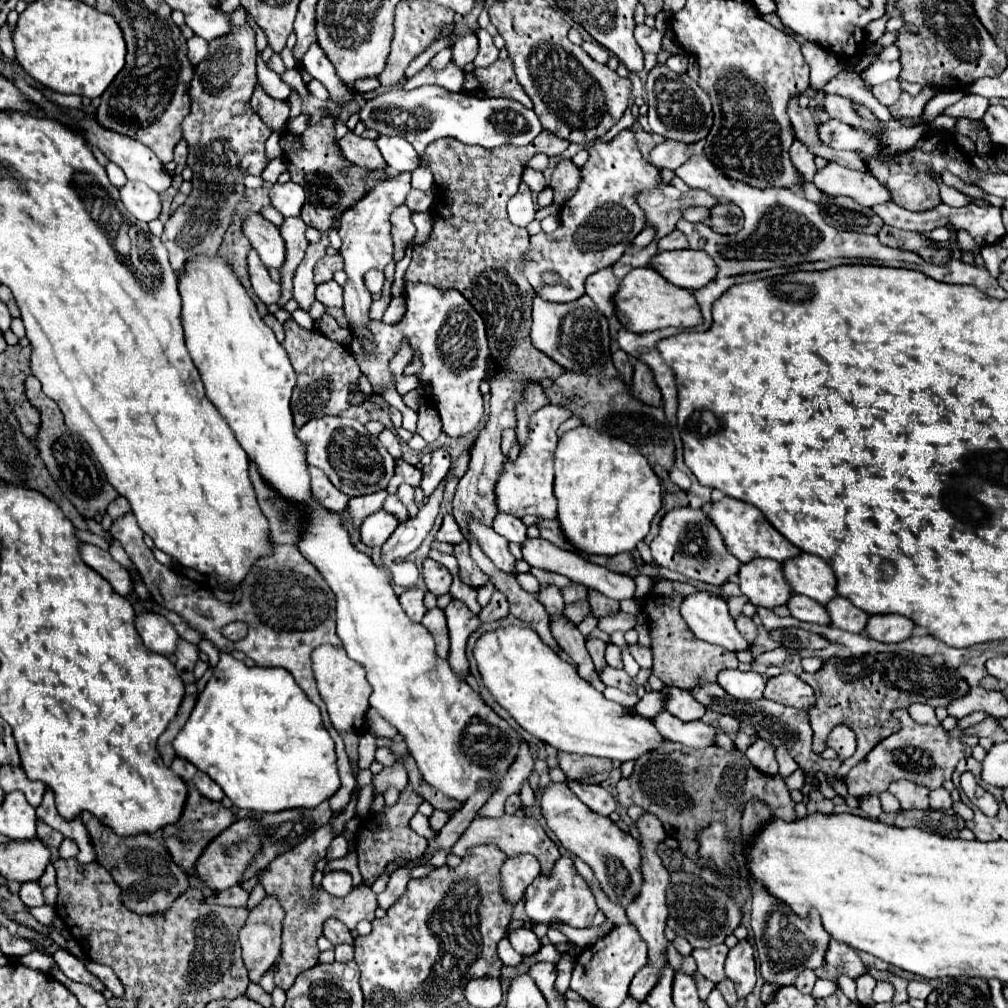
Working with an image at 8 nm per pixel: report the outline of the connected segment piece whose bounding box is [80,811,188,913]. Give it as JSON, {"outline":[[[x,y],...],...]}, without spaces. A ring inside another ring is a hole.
{"outline":[[[88,811],[82,813],[80,817],[90,833],[90,839],[96,851],[96,861],[104,869],[108,869],[114,881],[120,885],[122,901],[130,911],[134,913],[168,911],[172,903],[188,889],[188,875],[178,865],[174,865],[174,861],[170,861],[170,855],[166,853],[160,841],[152,839],[146,833],[120,837]]]}

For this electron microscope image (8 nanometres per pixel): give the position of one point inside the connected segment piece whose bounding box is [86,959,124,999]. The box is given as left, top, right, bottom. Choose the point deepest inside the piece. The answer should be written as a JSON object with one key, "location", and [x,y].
{"location":[105,974]}

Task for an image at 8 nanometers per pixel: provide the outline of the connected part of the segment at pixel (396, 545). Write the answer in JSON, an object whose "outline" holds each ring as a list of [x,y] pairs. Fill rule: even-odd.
{"outline":[[[442,485],[428,497],[424,509],[420,509],[416,517],[408,519],[408,521],[400,523],[400,527],[396,527],[396,531],[390,535],[390,539],[382,547],[382,559],[386,565],[398,557],[408,557],[410,553],[414,553],[420,547],[420,543],[432,529],[432,523],[438,515],[440,501],[442,501]]]}

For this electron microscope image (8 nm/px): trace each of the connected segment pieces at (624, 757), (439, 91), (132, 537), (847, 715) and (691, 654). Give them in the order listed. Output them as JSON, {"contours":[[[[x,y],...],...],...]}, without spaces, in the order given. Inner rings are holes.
{"contours":[[[[508,625],[480,635],[474,645],[474,659],[494,701],[504,707],[524,731],[558,751],[598,755],[624,763],[656,749],[664,739],[678,741],[686,747],[706,747],[714,743],[716,729],[702,721],[680,721],[666,711],[646,719],[632,713],[632,709],[604,699],[602,693],[578,677],[574,665],[560,659],[538,633],[528,627]]],[[[424,85],[412,91],[404,89],[390,89],[366,101],[360,109],[360,119],[366,123],[368,129],[376,129],[378,133],[390,135],[404,135],[416,149],[421,165],[412,173],[411,186],[426,194],[434,193],[434,179],[428,163],[422,154],[426,145],[440,139],[440,137],[454,137],[468,145],[482,145],[482,147],[500,147],[500,145],[528,145],[540,131],[542,125],[536,119],[532,109],[526,109],[518,101],[510,99],[478,99],[466,97],[460,93],[450,93],[436,85]]],[[[126,513],[120,519],[114,519],[110,533],[122,543],[124,551],[132,559],[132,563],[138,567],[144,585],[152,593],[152,599],[178,615],[182,615],[190,627],[202,631],[206,639],[214,641],[214,645],[224,651],[242,651],[246,657],[254,659],[256,665],[260,667],[282,667],[292,673],[296,683],[302,687],[302,691],[310,697],[312,703],[316,703],[322,711],[322,723],[328,729],[330,737],[334,739],[336,745],[336,757],[338,757],[338,775],[340,775],[340,789],[330,797],[330,807],[334,811],[344,809],[344,805],[350,801],[350,795],[354,791],[356,779],[350,769],[346,751],[344,751],[344,741],[336,733],[336,729],[328,721],[326,705],[322,697],[318,695],[316,689],[316,679],[312,673],[312,663],[310,663],[310,653],[320,647],[320,645],[336,645],[342,647],[340,637],[336,635],[336,597],[324,577],[318,573],[318,569],[302,557],[302,553],[294,545],[276,545],[272,543],[272,555],[260,557],[252,569],[248,571],[246,579],[240,583],[242,597],[238,603],[222,603],[210,589],[200,587],[198,583],[176,575],[170,567],[164,567],[158,563],[152,555],[152,551],[144,545],[142,541],[142,531],[136,523],[134,513]],[[232,621],[246,621],[248,623],[248,635],[242,641],[228,641],[222,635],[222,627],[232,623]]],[[[878,653],[878,655],[862,655],[862,657],[832,657],[828,659],[816,673],[802,673],[802,681],[812,685],[816,693],[816,705],[808,711],[810,723],[814,729],[812,751],[820,753],[826,749],[828,733],[844,723],[856,731],[858,749],[854,757],[846,759],[838,769],[838,779],[846,777],[848,771],[858,765],[878,741],[890,735],[890,711],[896,707],[908,707],[912,703],[928,703],[932,707],[948,705],[952,699],[962,697],[970,687],[958,675],[956,669],[948,669],[942,665],[934,665],[928,657],[914,653]]],[[[648,595],[644,603],[644,613],[650,621],[650,635],[652,635],[652,653],[654,653],[654,667],[652,675],[662,679],[670,687],[680,687],[680,689],[692,689],[698,679],[704,681],[716,681],[716,675],[720,669],[734,669],[738,667],[738,659],[732,651],[720,647],[720,645],[710,645],[700,639],[688,629],[686,621],[680,615],[680,605],[682,597],[654,597]]]]}

